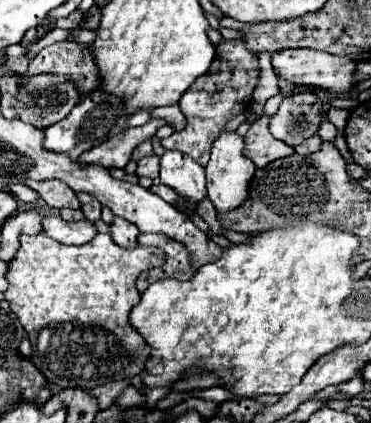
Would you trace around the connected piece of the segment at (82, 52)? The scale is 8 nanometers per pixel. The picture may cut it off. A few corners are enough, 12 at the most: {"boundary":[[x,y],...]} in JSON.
{"boundary":[[77,42],[43,48],[31,74],[69,76],[83,96],[101,82],[91,50]]}

